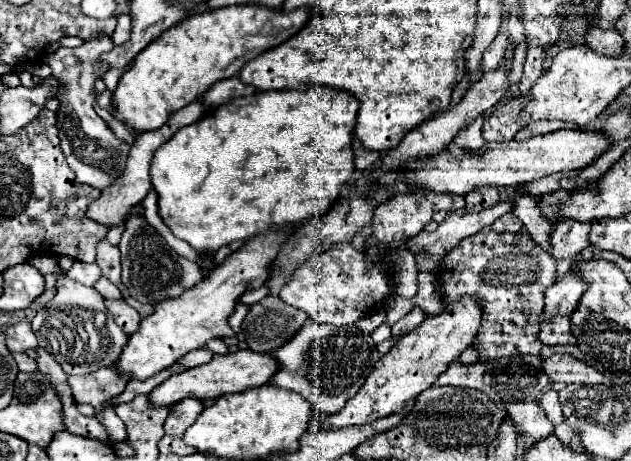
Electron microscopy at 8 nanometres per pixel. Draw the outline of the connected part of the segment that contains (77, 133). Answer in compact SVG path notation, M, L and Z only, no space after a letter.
M99 34L91 40L85 40L83 46L79 48L59 48L53 54L47 54L45 62L51 68L51 74L55 78L59 78L59 82L67 82L67 94L63 94L63 98L59 98L61 108L57 112L59 120L59 138L61 138L61 150L71 166L71 170L77 174L79 182L85 182L89 186L95 186L99 190L103 190L109 182L113 182L113 178L117 178L123 172L127 154L129 154L129 144L121 142L119 138L115 138L115 134L105 126L103 118L97 116L97 112L93 110L95 104L95 96L93 92L93 84L95 84L95 58L99 58L99 54L105 54L107 50L111 50L115 44L111 40L111 36L107 34Z

